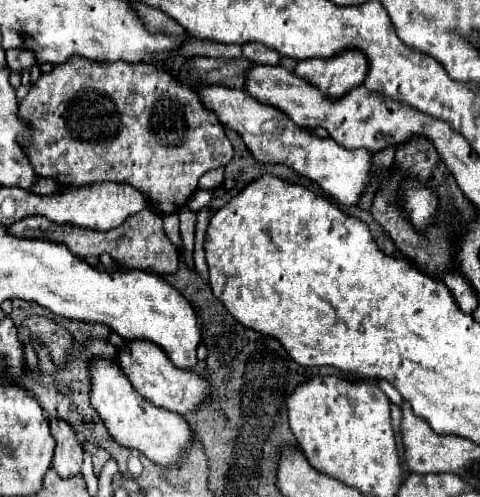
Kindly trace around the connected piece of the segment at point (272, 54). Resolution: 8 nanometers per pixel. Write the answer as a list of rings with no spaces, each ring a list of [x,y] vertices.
[[[243,44],[241,50],[243,50],[243,58],[255,64],[279,64],[281,60],[281,56],[275,50],[261,44]]]

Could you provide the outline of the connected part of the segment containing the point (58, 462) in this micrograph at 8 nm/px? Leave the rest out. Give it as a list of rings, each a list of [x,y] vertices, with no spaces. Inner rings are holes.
[[[51,420],[51,434],[57,440],[51,468],[63,478],[73,478],[75,474],[81,472],[81,466],[83,466],[81,444],[73,428],[63,420]]]

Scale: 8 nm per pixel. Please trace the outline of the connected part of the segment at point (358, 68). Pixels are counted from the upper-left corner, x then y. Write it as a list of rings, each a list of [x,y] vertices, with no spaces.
[[[357,50],[341,52],[335,58],[310,58],[299,61],[295,74],[305,78],[311,86],[321,88],[331,100],[349,94],[367,74],[367,60]]]

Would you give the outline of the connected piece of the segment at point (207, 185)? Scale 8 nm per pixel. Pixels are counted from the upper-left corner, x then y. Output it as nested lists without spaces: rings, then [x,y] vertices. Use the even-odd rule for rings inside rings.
[[[223,168],[209,170],[209,172],[205,172],[205,174],[199,178],[199,190],[217,188],[221,182],[223,182]]]

